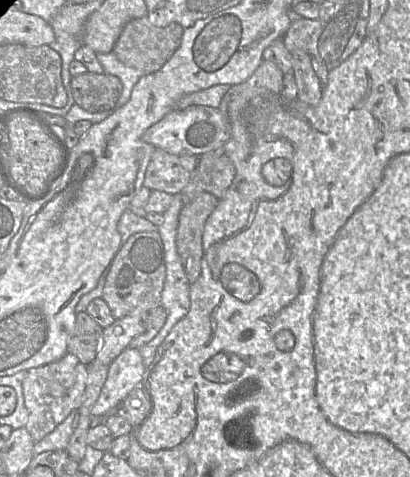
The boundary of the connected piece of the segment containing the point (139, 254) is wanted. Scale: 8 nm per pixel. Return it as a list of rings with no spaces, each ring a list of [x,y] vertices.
[[[158,230],[139,232],[130,236],[112,260],[102,298],[109,306],[115,320],[133,311],[149,312],[161,306],[165,277],[164,248]]]

